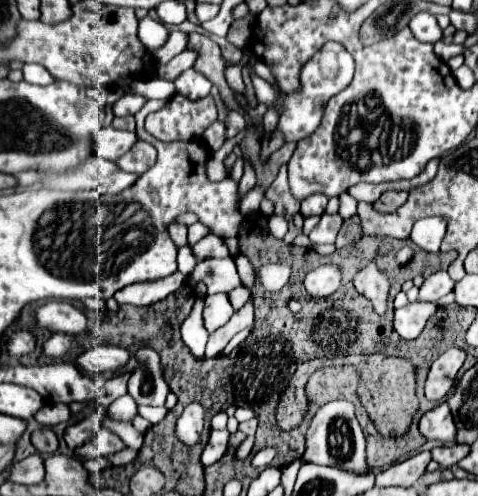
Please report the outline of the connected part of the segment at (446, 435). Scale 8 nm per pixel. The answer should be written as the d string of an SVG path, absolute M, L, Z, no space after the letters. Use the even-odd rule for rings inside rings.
M446 401L440 403L436 409L422 415L420 433L426 439L436 439L442 443L454 443L456 441L456 423L454 423L454 417L452 417Z

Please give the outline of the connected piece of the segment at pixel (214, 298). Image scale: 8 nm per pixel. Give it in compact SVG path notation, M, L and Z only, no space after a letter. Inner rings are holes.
M210 295L204 301L204 311L202 311L202 319L204 319L204 327L208 333L220 329L222 325L226 325L232 317L232 305L228 303L228 295Z

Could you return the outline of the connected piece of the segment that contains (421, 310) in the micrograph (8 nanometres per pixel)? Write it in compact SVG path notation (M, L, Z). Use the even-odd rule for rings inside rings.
M422 301L408 303L394 311L394 329L406 341L416 339L424 331L428 319L434 313L436 313L436 305L432 303L422 303Z

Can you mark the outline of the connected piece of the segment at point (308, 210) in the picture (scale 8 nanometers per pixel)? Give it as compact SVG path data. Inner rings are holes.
M310 195L302 201L302 213L304 215L322 215L326 211L328 197L326 195Z

